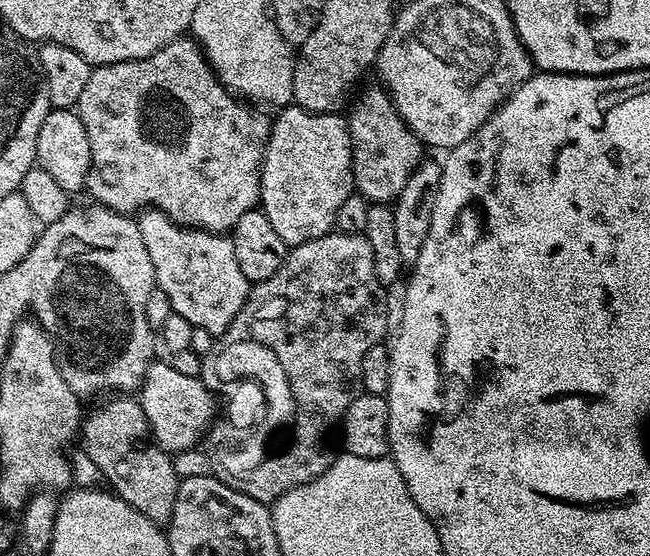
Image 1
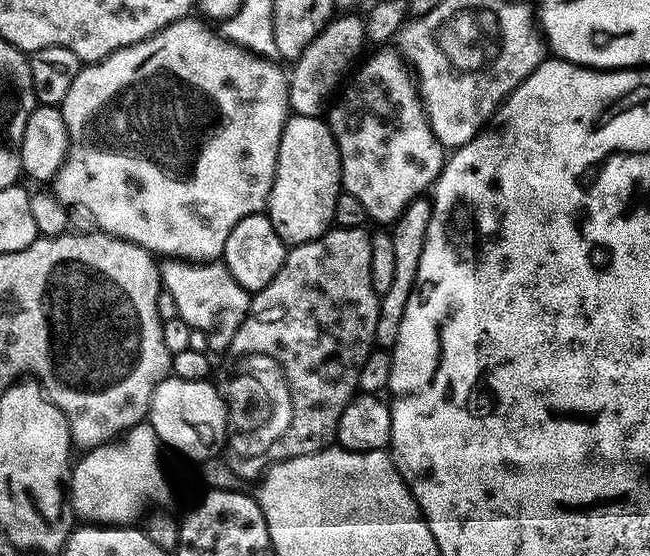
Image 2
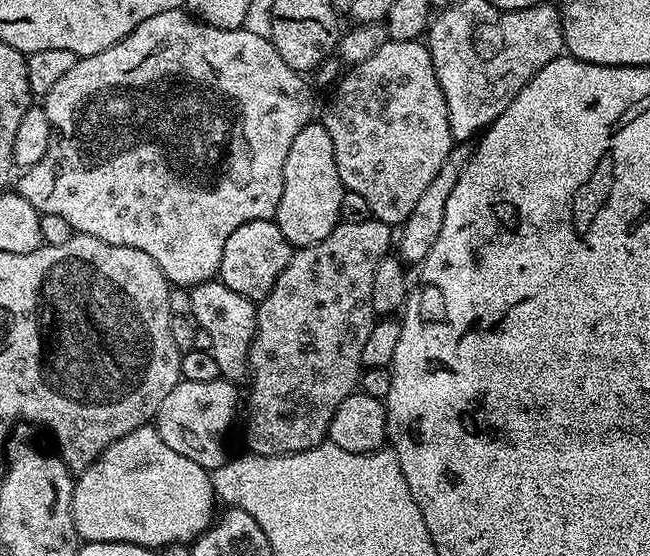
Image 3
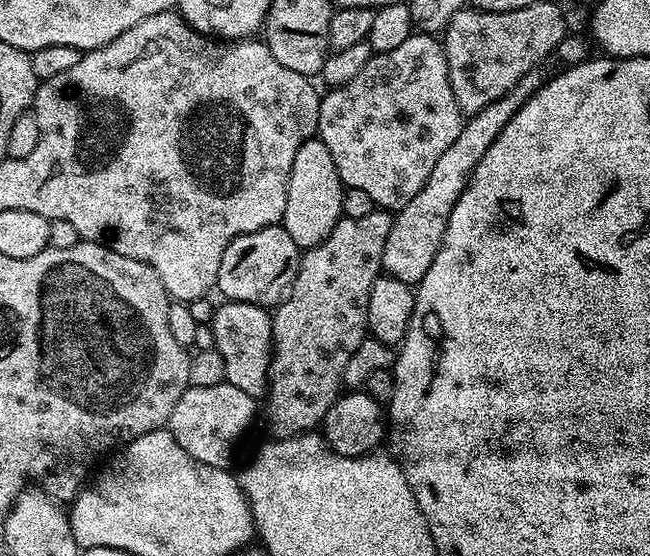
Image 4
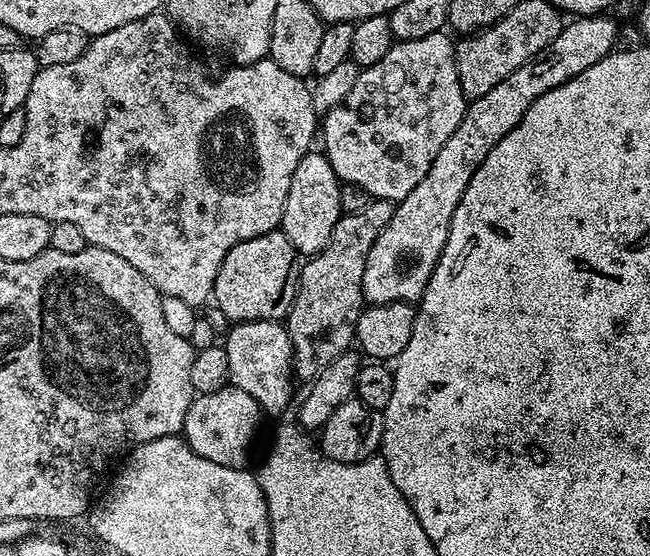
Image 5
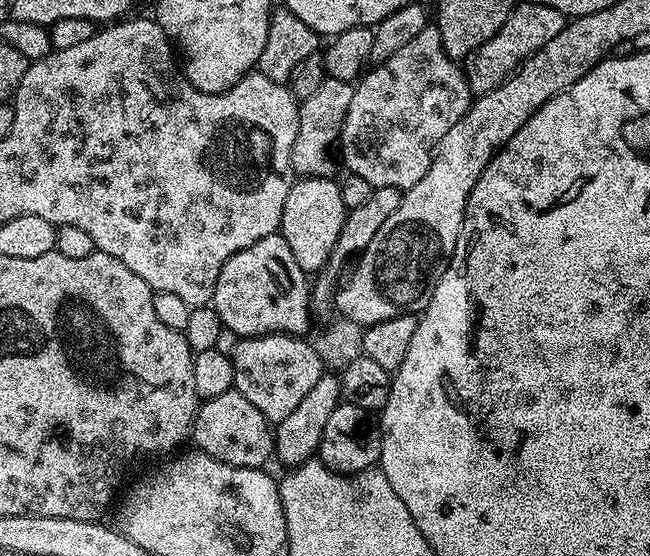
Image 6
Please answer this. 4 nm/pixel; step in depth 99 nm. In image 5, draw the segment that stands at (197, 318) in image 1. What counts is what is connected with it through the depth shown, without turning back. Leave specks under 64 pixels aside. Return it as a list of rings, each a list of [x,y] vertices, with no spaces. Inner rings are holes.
[[[242,320],[229,327],[223,337],[222,347],[226,350],[226,358],[230,362],[231,387],[250,394],[250,398],[258,402],[261,413],[282,415],[292,400],[292,380],[294,381],[292,339],[288,337],[287,327],[279,320]]]

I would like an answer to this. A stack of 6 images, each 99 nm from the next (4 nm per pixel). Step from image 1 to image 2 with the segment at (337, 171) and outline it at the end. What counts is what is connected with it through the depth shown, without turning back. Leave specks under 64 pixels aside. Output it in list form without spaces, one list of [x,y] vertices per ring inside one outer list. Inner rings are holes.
[[[289,115],[278,146],[278,166],[266,209],[268,221],[285,245],[295,246],[317,240],[333,227],[334,206],[342,191],[341,174],[338,142],[327,119]]]

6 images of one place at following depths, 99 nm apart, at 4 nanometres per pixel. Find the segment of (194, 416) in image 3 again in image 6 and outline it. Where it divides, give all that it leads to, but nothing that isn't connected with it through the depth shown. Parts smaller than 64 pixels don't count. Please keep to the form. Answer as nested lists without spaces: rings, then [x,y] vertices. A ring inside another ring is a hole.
[[[235,390],[218,394],[218,398],[205,400],[197,407],[190,440],[210,458],[239,468],[264,468],[268,456],[270,460],[274,452],[274,432],[270,422]]]

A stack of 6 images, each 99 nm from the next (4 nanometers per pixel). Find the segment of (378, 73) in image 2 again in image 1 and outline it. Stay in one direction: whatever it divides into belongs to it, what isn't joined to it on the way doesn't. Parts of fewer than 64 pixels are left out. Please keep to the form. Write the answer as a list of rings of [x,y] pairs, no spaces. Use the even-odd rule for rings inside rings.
[[[383,87],[368,88],[356,100],[356,105],[346,112],[348,133],[352,139],[352,183],[355,191],[365,200],[374,204],[391,205],[406,186],[406,178],[420,165],[422,145],[420,139],[406,126],[406,122],[396,112],[391,96]]]

